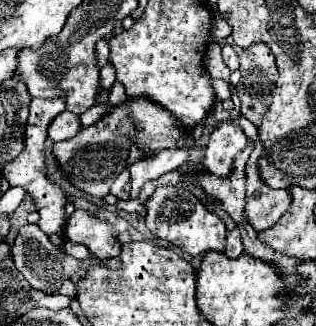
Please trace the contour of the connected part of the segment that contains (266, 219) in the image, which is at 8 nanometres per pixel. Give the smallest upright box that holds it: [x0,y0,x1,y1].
[238,118,292,232]

